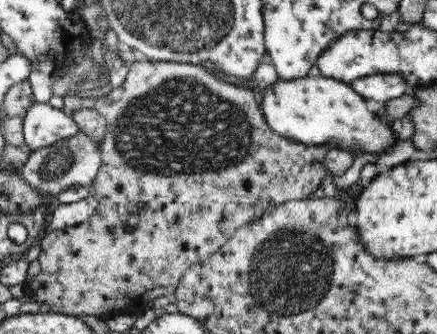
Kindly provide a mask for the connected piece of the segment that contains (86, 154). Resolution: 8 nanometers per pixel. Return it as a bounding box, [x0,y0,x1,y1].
[18,131,101,196]

